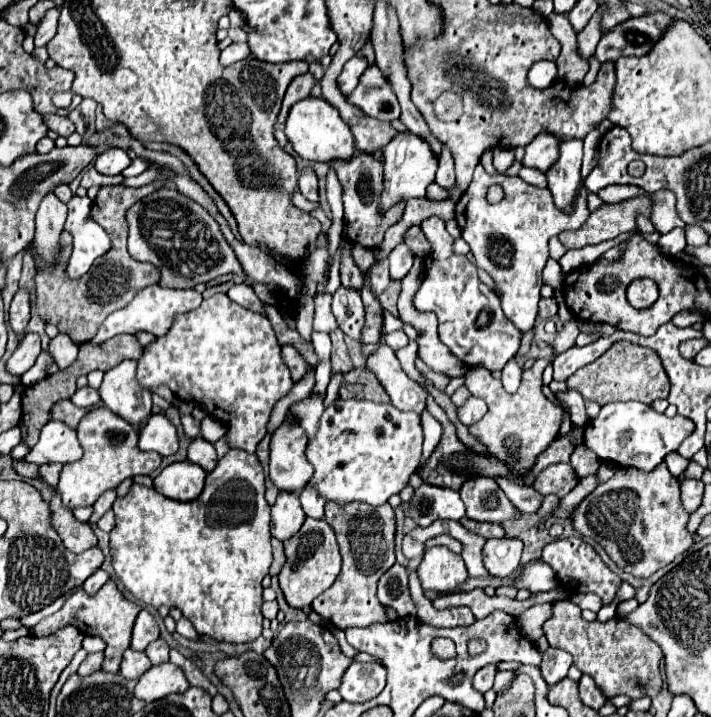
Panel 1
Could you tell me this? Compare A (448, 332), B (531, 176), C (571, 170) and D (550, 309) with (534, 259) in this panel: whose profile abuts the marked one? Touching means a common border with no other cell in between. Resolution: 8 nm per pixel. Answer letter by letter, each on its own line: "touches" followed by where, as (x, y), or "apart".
A: touches (505, 314)
B: touches (530, 183)
C: touches (553, 200)
D: touches (537, 308)

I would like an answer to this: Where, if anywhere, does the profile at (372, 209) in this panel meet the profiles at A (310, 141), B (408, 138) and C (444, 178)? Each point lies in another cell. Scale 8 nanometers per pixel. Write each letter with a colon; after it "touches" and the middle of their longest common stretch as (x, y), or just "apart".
A: touches (343, 158)
B: touches (382, 189)
C: apart

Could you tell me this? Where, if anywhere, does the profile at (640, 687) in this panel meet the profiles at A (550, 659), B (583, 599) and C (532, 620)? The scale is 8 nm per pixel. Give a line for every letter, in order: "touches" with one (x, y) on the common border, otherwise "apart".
A: touches (565, 651)
B: touches (575, 603)
C: touches (546, 619)

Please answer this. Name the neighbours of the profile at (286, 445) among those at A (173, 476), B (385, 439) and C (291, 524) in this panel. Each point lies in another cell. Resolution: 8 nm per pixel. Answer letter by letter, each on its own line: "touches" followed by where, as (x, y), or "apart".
A: apart
B: touches (309, 461)
C: touches (289, 491)

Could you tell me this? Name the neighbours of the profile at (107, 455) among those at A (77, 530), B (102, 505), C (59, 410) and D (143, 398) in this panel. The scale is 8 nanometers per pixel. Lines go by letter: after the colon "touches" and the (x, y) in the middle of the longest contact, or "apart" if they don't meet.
A: touches (60, 502)
B: touches (101, 494)
C: touches (81, 418)
D: touches (119, 416)

